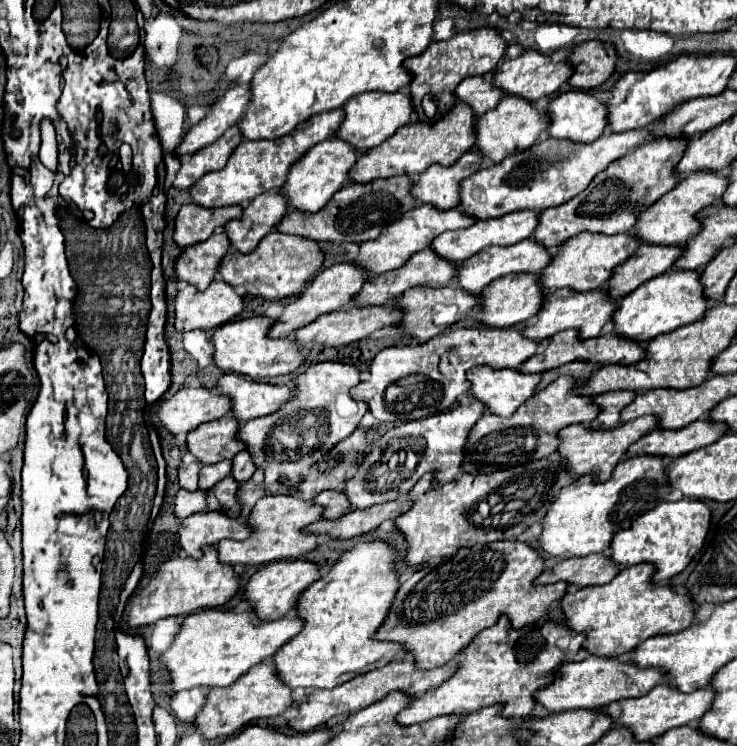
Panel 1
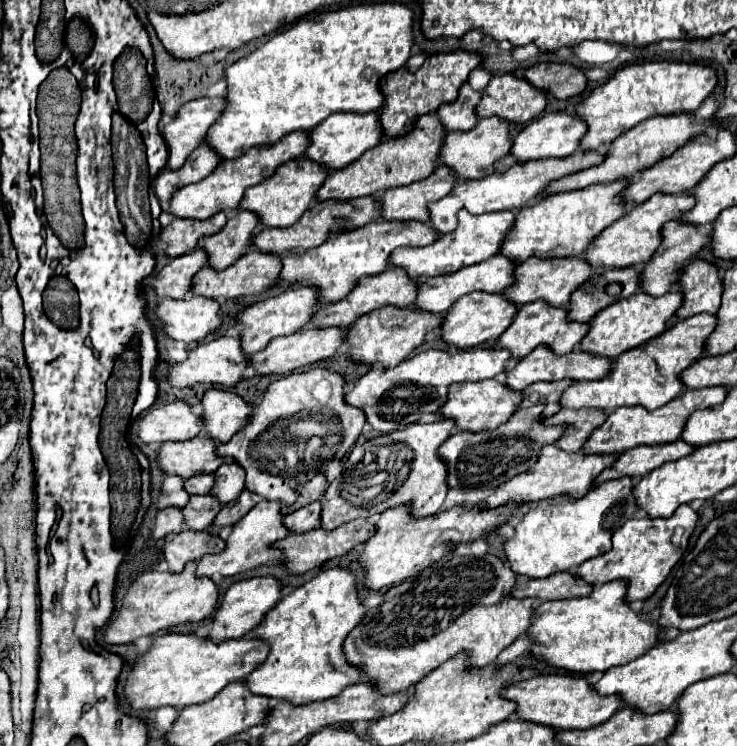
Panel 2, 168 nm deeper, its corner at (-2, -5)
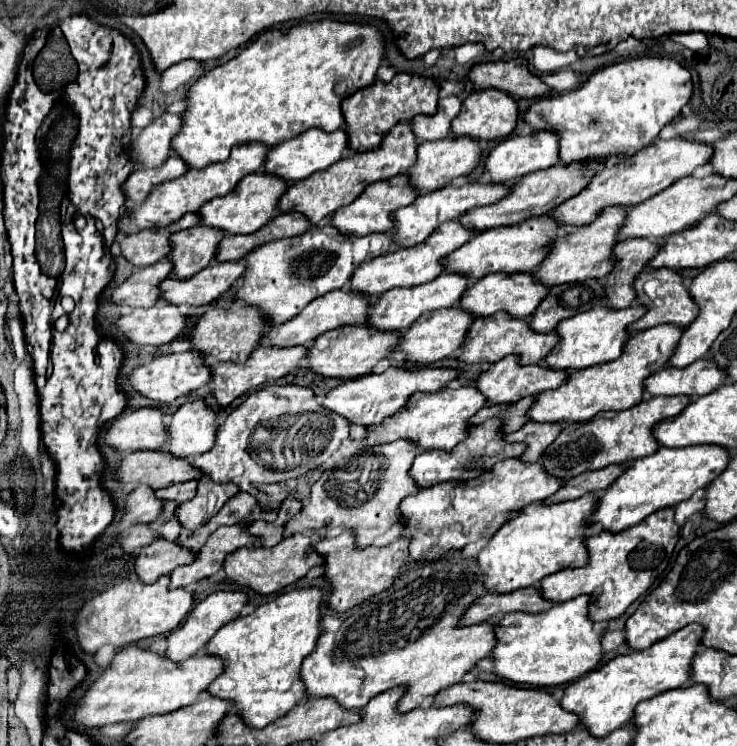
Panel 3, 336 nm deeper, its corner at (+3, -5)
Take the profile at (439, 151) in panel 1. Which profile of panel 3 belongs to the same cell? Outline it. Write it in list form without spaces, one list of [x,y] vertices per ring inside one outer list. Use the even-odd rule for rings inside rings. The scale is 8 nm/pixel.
[[[408,122],[396,124],[384,138],[382,144],[374,150],[356,152],[346,158],[342,158],[338,164],[332,164],[326,168],[326,172],[316,172],[314,176],[308,176],[306,180],[298,180],[286,188],[282,198],[278,200],[280,212],[300,212],[310,220],[310,224],[318,224],[322,218],[332,216],[338,208],[350,204],[366,184],[372,184],[374,180],[388,180],[390,176],[404,174],[412,164],[416,162],[416,140],[408,126]]]

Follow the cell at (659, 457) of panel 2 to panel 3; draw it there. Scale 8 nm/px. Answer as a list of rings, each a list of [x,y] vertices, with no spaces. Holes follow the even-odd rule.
[[[608,466],[596,472],[584,472],[582,476],[566,480],[562,488],[556,494],[548,496],[542,504],[558,504],[558,502],[580,498],[588,492],[602,492],[602,488],[608,488],[622,472],[624,472],[624,466]]]

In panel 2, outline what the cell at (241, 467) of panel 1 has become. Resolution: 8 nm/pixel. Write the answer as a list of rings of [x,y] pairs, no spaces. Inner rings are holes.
[[[223,464],[215,472],[215,486],[213,486],[211,494],[221,504],[229,504],[235,498],[239,498],[243,488],[245,488],[245,472],[243,472],[243,468],[239,468],[239,464]]]

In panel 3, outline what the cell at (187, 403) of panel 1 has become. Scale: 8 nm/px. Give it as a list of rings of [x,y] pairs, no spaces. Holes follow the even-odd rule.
[[[138,408],[122,412],[112,420],[104,434],[104,442],[116,452],[136,450],[160,450],[166,440],[166,426],[158,408]]]

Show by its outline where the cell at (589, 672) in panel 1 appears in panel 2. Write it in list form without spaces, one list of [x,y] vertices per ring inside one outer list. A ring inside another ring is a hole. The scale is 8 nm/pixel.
[[[547,674],[529,680],[517,680],[507,686],[503,696],[517,702],[517,716],[521,720],[547,724],[557,730],[597,726],[623,706],[619,704],[619,696],[599,696],[599,692],[591,692],[591,682],[579,674]]]

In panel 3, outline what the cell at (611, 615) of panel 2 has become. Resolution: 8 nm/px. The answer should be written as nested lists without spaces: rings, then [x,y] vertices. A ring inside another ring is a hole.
[[[578,596],[564,604],[554,604],[540,614],[506,614],[494,624],[496,646],[490,652],[494,660],[492,672],[500,680],[532,688],[568,684],[592,672],[602,658],[602,636],[596,632],[594,622],[588,620],[588,602],[588,596]]]

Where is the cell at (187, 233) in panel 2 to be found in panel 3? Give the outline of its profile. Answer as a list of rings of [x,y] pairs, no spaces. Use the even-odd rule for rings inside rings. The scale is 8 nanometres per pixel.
[[[186,214],[182,216],[182,220],[176,220],[172,226],[150,228],[150,230],[140,230],[136,234],[130,234],[120,242],[122,256],[136,268],[160,262],[170,252],[168,238],[178,230],[196,226],[198,222],[200,222],[198,214]]]

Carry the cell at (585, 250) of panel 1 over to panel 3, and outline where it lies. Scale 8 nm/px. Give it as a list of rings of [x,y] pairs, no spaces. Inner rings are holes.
[[[498,274],[498,276],[484,276],[482,280],[476,280],[472,286],[466,288],[462,294],[458,308],[462,312],[468,312],[474,318],[492,316],[496,312],[506,312],[510,316],[516,316],[520,320],[526,320],[534,314],[538,302],[546,296],[546,286],[536,284],[530,274]]]

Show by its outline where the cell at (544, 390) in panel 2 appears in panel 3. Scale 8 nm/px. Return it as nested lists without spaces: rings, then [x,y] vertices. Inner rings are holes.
[[[532,396],[530,398],[522,398],[514,404],[502,404],[502,406],[484,406],[474,414],[472,424],[482,424],[488,418],[498,418],[502,422],[502,432],[510,434],[514,430],[518,430],[526,420],[526,412],[532,406]]]

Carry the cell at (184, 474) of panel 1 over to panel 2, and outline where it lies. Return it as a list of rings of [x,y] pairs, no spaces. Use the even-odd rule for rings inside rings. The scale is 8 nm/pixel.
[[[167,476],[163,480],[161,486],[161,496],[159,496],[159,504],[157,508],[167,508],[167,506],[177,506],[183,508],[183,504],[187,504],[187,500],[191,498],[191,494],[183,488],[185,480],[179,480],[179,476]]]

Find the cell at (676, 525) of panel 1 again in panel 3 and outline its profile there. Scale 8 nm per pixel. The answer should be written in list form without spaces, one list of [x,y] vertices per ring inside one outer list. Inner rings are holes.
[[[664,508],[648,516],[636,526],[630,526],[618,534],[600,532],[588,534],[586,550],[588,564],[574,570],[560,570],[546,576],[538,590],[548,596],[550,602],[566,602],[576,596],[590,596],[592,606],[588,608],[588,616],[592,622],[608,622],[612,618],[622,616],[628,606],[638,600],[654,582],[654,570],[648,564],[648,558],[670,558],[674,544],[678,540],[678,526],[674,524],[674,510]]]

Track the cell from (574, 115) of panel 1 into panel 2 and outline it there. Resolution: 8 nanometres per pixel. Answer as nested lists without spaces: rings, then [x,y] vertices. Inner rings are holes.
[[[547,112],[537,120],[531,120],[513,140],[511,154],[519,162],[527,160],[539,160],[539,158],[565,158],[577,152],[579,140],[583,138],[583,132],[587,132],[587,124],[579,120],[577,114],[567,114],[567,112]]]

